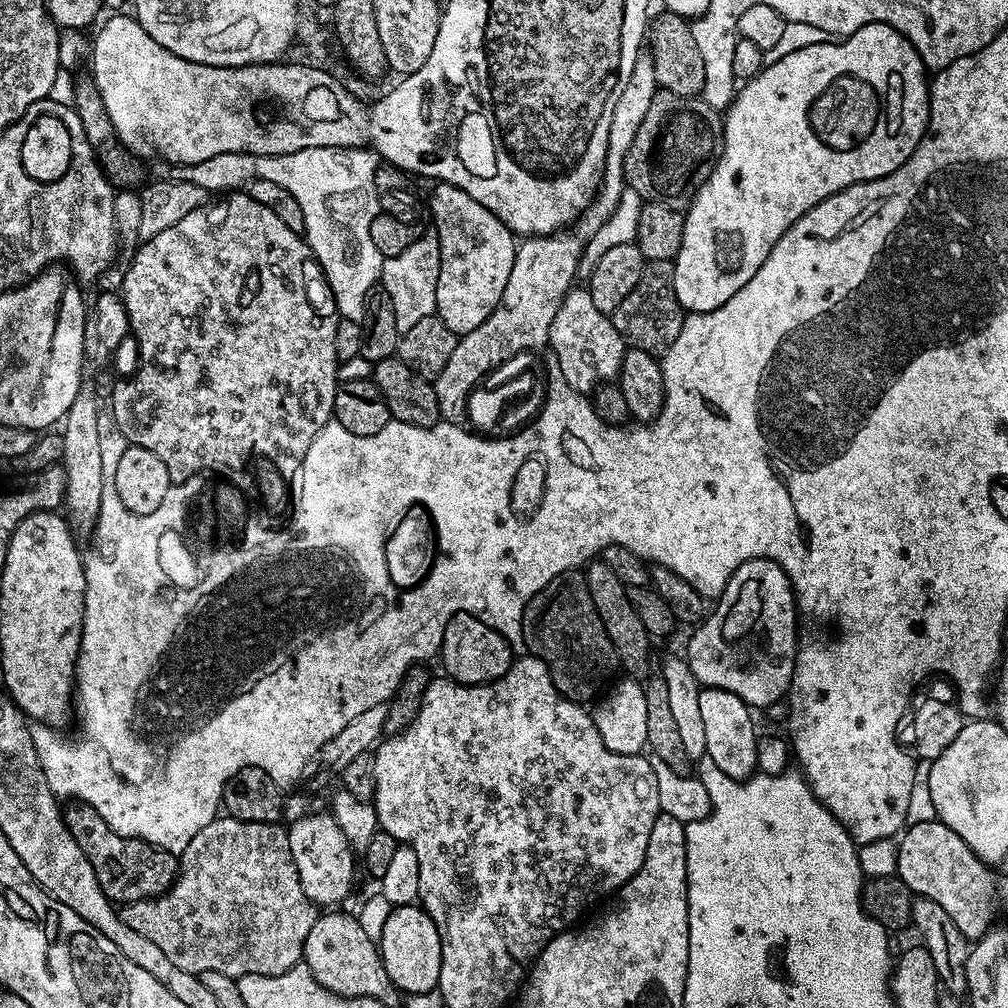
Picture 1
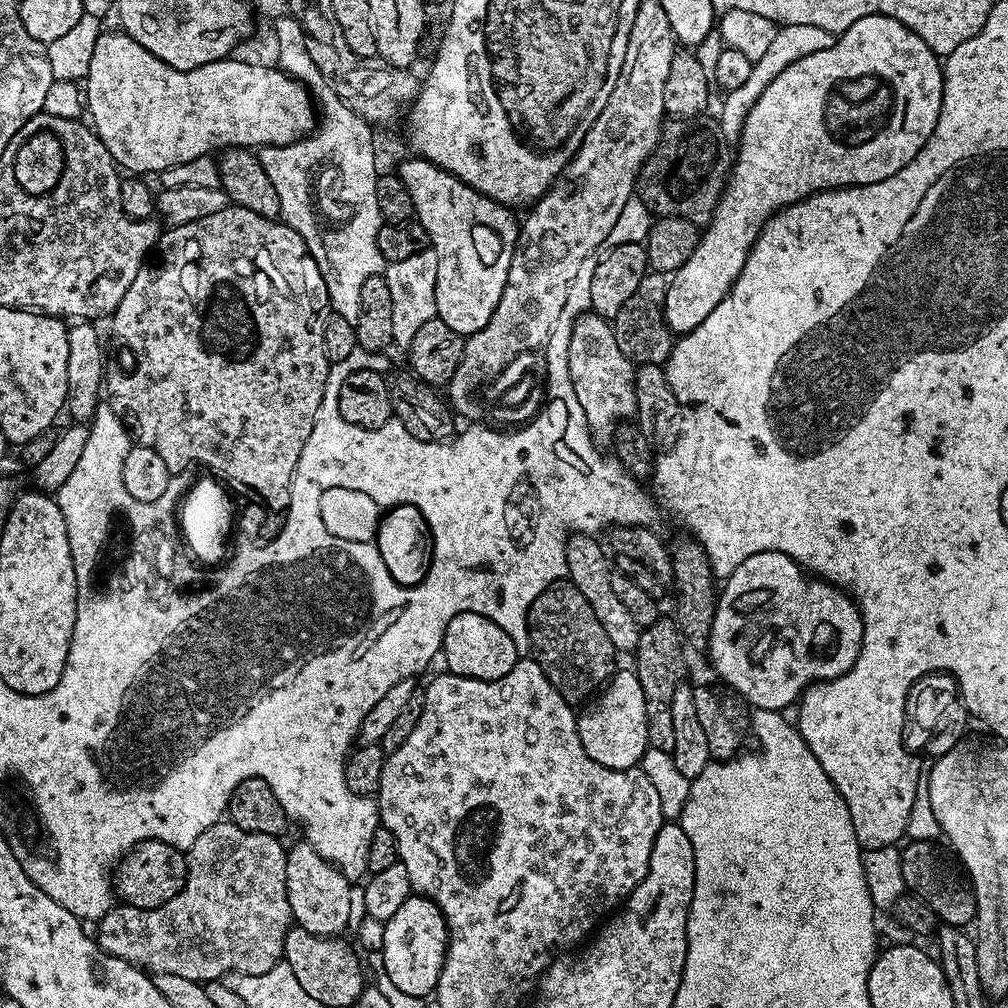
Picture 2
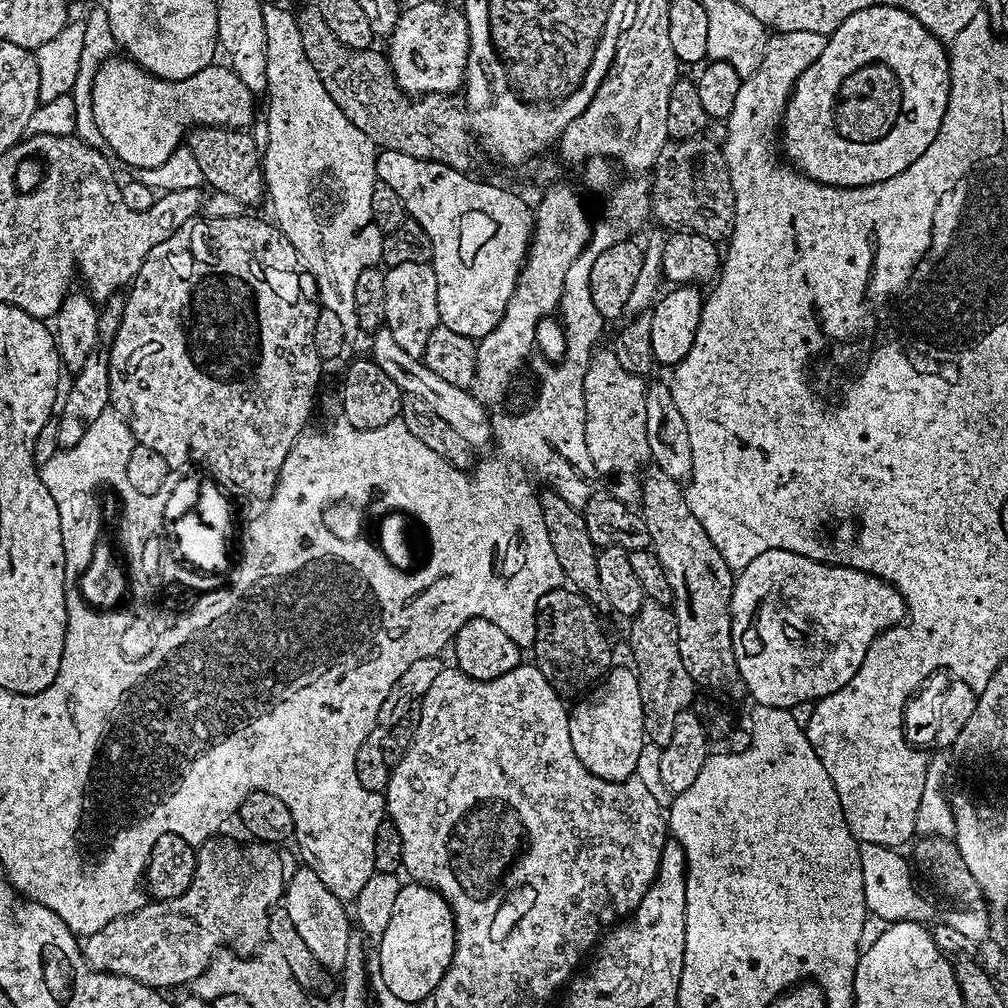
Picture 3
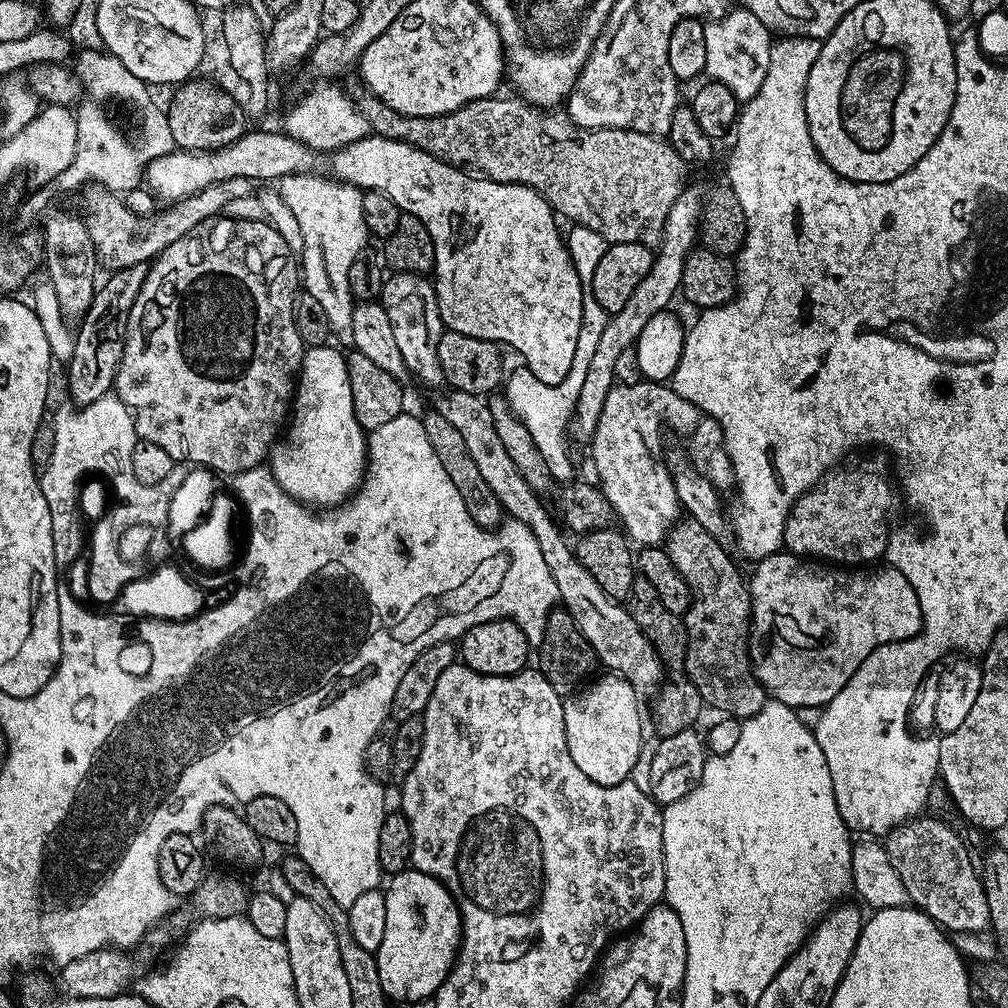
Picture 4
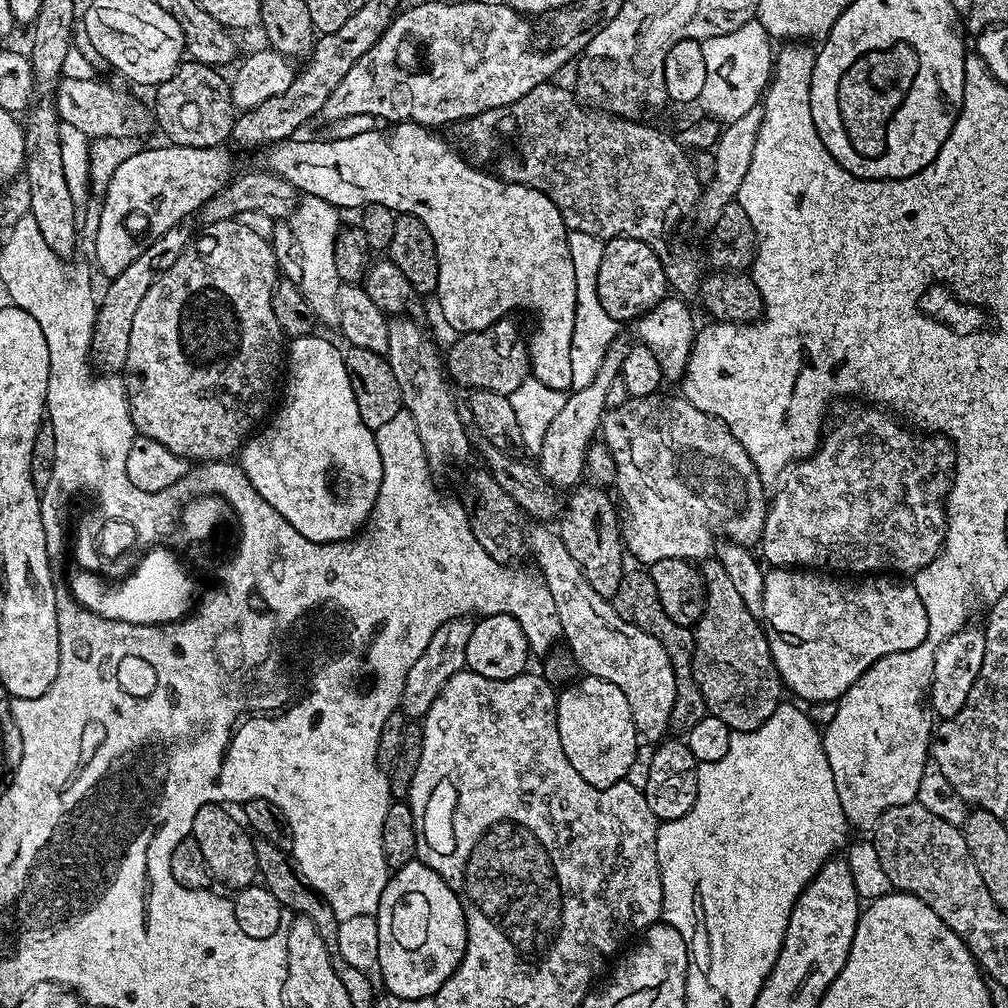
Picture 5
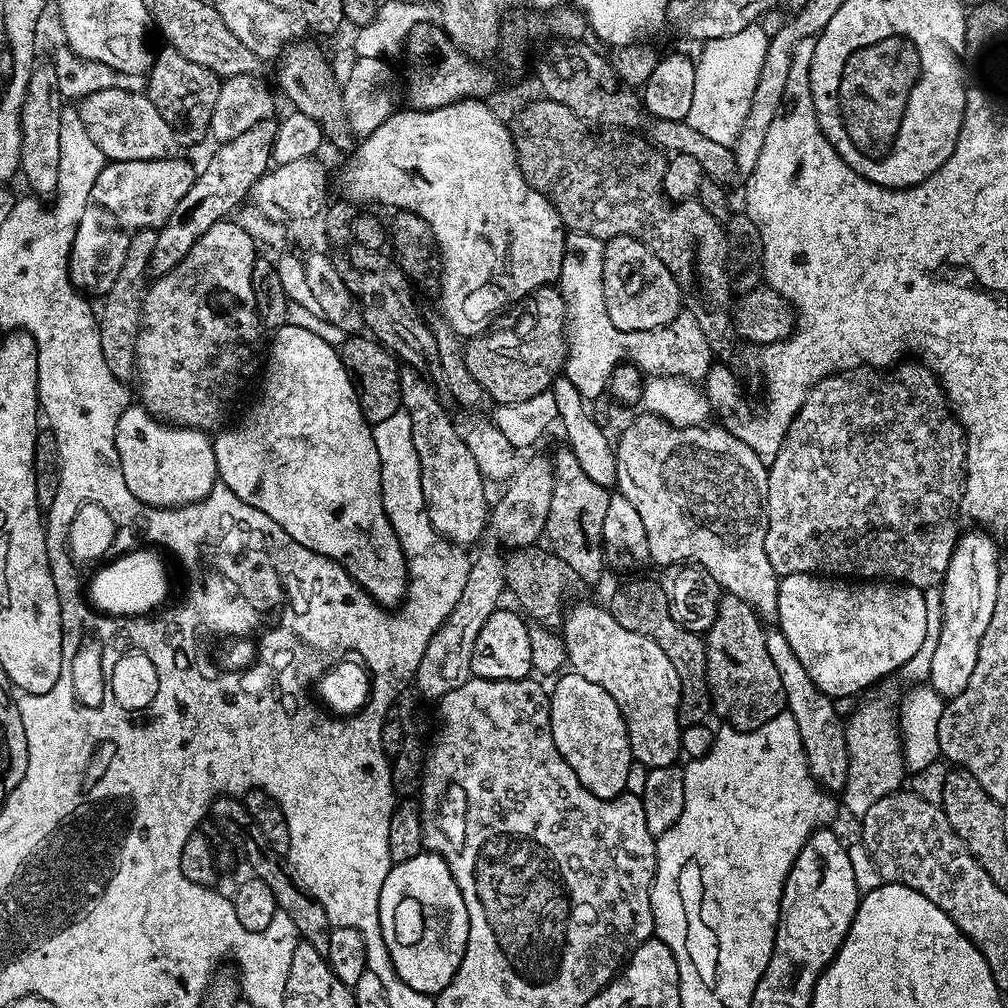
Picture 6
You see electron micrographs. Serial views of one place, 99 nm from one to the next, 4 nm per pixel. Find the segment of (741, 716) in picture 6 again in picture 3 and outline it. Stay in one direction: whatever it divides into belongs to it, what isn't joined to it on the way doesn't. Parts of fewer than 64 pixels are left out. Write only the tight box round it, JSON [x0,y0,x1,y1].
[639,463,742,692]

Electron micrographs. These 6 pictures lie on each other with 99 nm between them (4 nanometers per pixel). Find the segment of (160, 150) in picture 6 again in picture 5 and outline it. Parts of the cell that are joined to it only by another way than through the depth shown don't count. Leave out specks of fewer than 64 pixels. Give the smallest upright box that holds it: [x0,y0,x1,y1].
[54,77,154,141]

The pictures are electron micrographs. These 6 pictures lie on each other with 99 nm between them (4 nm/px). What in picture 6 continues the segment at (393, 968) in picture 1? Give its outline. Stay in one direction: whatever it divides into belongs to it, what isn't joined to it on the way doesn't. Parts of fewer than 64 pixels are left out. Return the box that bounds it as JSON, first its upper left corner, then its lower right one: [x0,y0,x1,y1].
[380,850,468,994]

